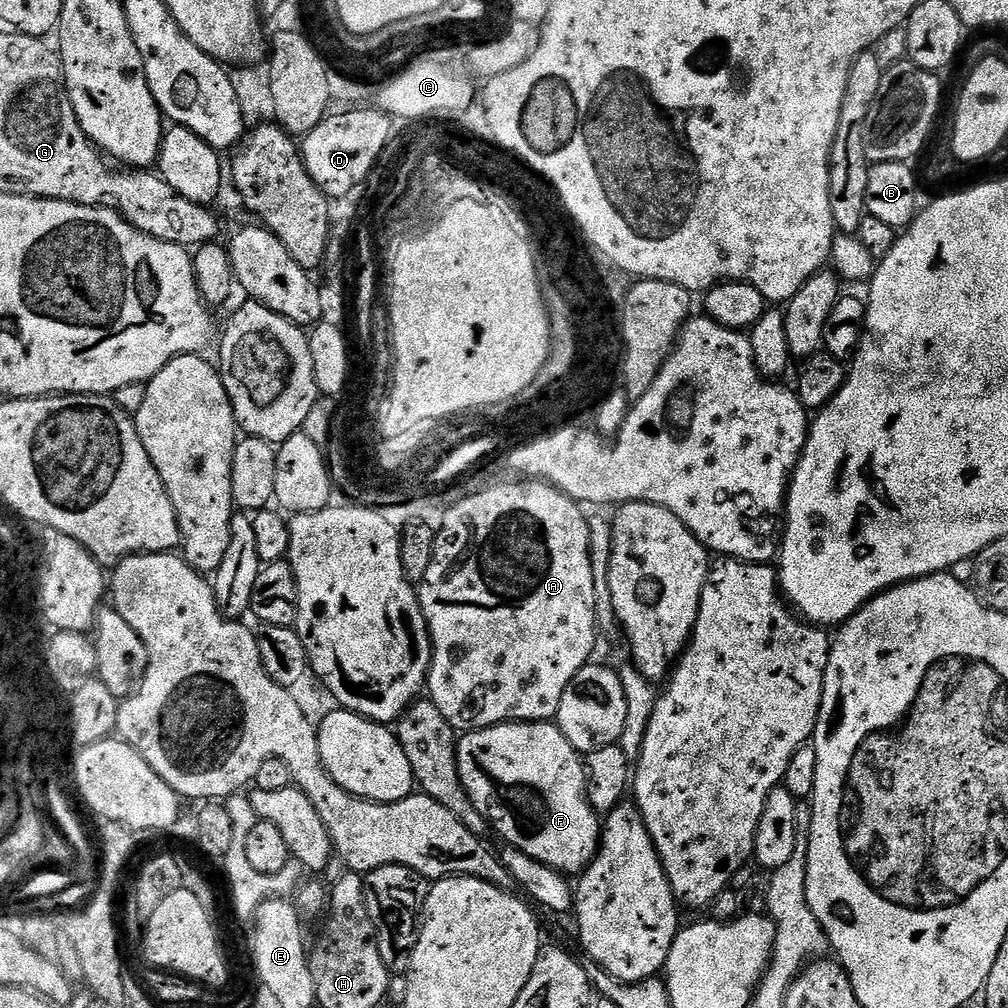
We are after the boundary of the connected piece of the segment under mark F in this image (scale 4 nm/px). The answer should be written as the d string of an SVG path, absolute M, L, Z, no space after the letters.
M509 722L477 732L465 732L459 737L456 758L461 784L470 802L485 816L494 832L496 830L505 840L505 845L565 874L579 874L592 863L600 848L602 820L590 806L585 761L581 753L566 742L566 734L562 734L555 723Z

